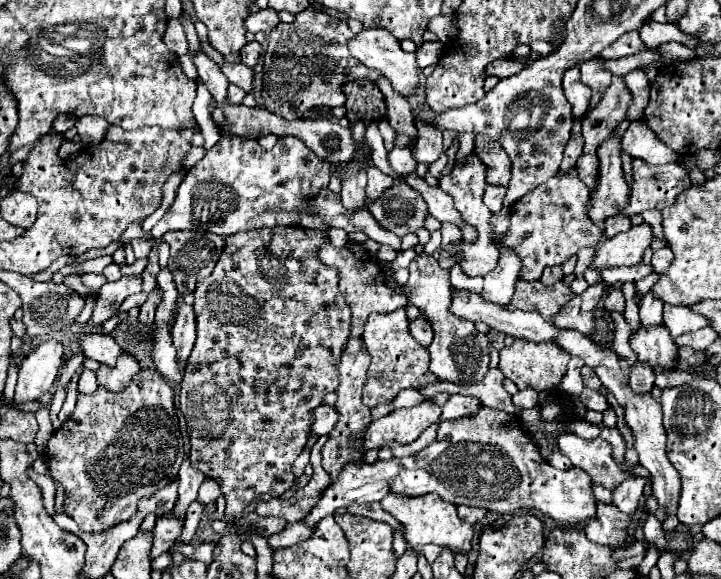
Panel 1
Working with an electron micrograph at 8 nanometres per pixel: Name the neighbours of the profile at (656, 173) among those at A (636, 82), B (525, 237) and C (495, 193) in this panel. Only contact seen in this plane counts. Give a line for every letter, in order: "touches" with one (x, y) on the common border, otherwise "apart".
A: apart
B: apart
C: apart

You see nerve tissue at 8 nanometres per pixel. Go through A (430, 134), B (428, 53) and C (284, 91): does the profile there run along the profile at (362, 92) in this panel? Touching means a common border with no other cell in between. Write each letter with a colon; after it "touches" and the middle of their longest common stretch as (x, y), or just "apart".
A: apart
B: apart
C: touches (352, 81)

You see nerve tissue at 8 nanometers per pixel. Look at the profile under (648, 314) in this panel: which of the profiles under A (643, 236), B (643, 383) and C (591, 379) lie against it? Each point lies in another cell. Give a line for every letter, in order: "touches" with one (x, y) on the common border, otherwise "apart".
A: apart
B: apart
C: apart

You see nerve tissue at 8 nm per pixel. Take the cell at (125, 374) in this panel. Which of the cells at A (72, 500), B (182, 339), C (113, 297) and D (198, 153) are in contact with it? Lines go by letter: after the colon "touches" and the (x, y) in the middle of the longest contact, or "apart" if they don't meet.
A: touches (124, 389)
B: apart
C: apart
D: apart

